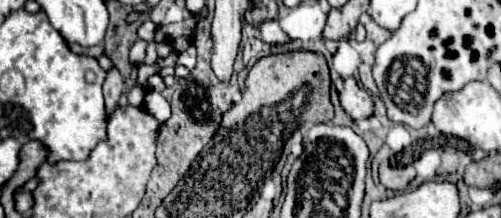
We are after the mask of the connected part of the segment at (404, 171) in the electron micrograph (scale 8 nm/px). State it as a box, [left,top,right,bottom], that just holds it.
[379,164,415,190]

